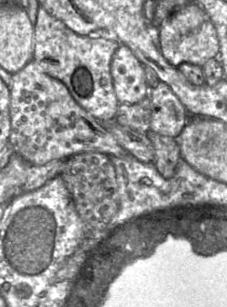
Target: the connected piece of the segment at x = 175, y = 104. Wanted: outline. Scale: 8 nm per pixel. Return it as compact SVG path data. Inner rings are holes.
M165 82L150 88L152 115L149 133L176 138L189 120L189 113Z

